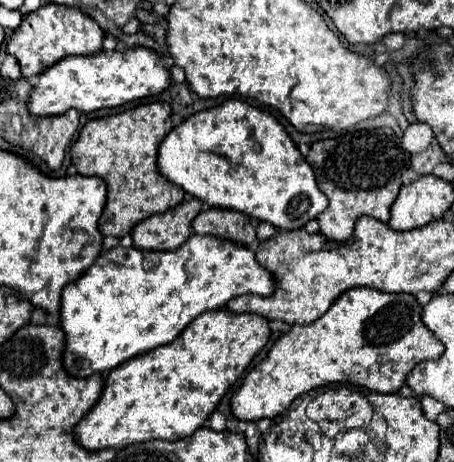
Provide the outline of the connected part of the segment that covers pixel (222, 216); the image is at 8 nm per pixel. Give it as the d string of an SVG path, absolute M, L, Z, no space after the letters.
M209 207L201 211L197 219L193 219L193 233L219 235L249 247L255 243L257 225L259 225L259 219L253 219L245 213L239 213L233 209Z

